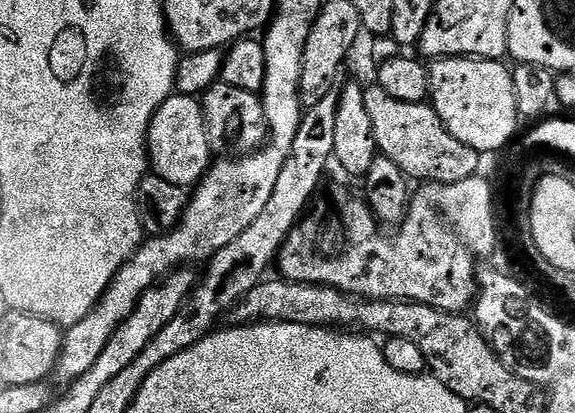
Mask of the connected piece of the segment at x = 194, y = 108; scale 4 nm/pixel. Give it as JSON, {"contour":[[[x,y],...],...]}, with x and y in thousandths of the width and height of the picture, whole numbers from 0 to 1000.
{"contour":[[[303,223],[275,259],[259,300],[259,397],[271,426],[317,453],[341,450],[367,397],[363,320],[348,242]]]}

